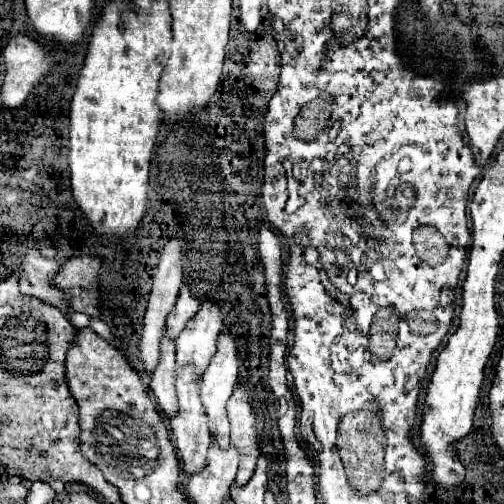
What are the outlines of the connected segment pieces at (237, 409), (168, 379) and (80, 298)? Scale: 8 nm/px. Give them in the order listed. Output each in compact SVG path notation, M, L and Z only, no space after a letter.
M236 387L232 399L228 401L228 419L230 419L230 447L234 447L240 455L240 467L234 483L246 485L254 475L260 451L256 445L254 411L248 403L246 393L240 387Z
M164 337L160 343L160 361L156 365L156 371L152 373L150 389L154 397L158 397L158 407L164 413L164 417L172 419L176 415L178 399L174 389L174 341Z
M72 257L54 277L54 289L62 291L74 311L98 317L98 273L100 257Z

